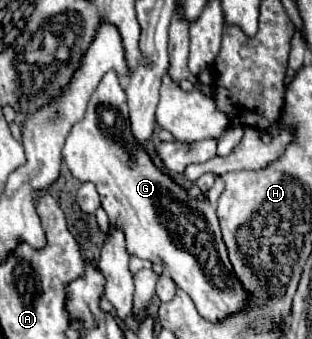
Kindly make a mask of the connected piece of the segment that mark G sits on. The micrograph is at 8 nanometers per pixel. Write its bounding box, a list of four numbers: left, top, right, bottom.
[64,72,250,322]

